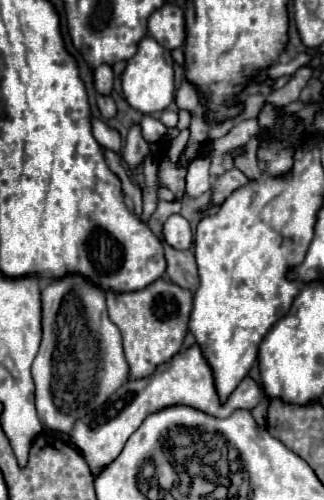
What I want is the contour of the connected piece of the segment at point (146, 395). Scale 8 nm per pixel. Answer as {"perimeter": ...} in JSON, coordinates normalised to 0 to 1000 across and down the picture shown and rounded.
{"perimeter":[[[596,688],[590,696],[546,704],[522,724],[485,732],[485,740],[460,756],[398,760],[392,768],[380,768],[312,816],[275,824],[256,840],[238,840],[219,864],[219,876],[250,896],[256,916],[269,920],[287,952],[299,952],[299,944],[324,928],[336,928],[336,920],[355,920],[367,912],[373,896],[386,892],[386,880],[429,856],[435,840],[466,824],[485,824],[528,808],[577,808],[651,832],[701,836],[731,816],[781,820],[812,796],[824,796],[812,772],[775,752],[756,752],[744,768],[713,784],[713,792],[694,804],[676,804],[676,788],[657,760],[657,740],[645,736],[645,724],[633,720],[620,704],[620,692]]]}

